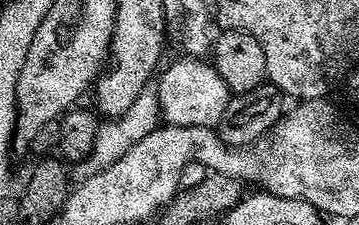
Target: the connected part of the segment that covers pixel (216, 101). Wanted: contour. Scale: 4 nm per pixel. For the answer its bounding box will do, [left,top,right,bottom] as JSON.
[157,56,233,127]

